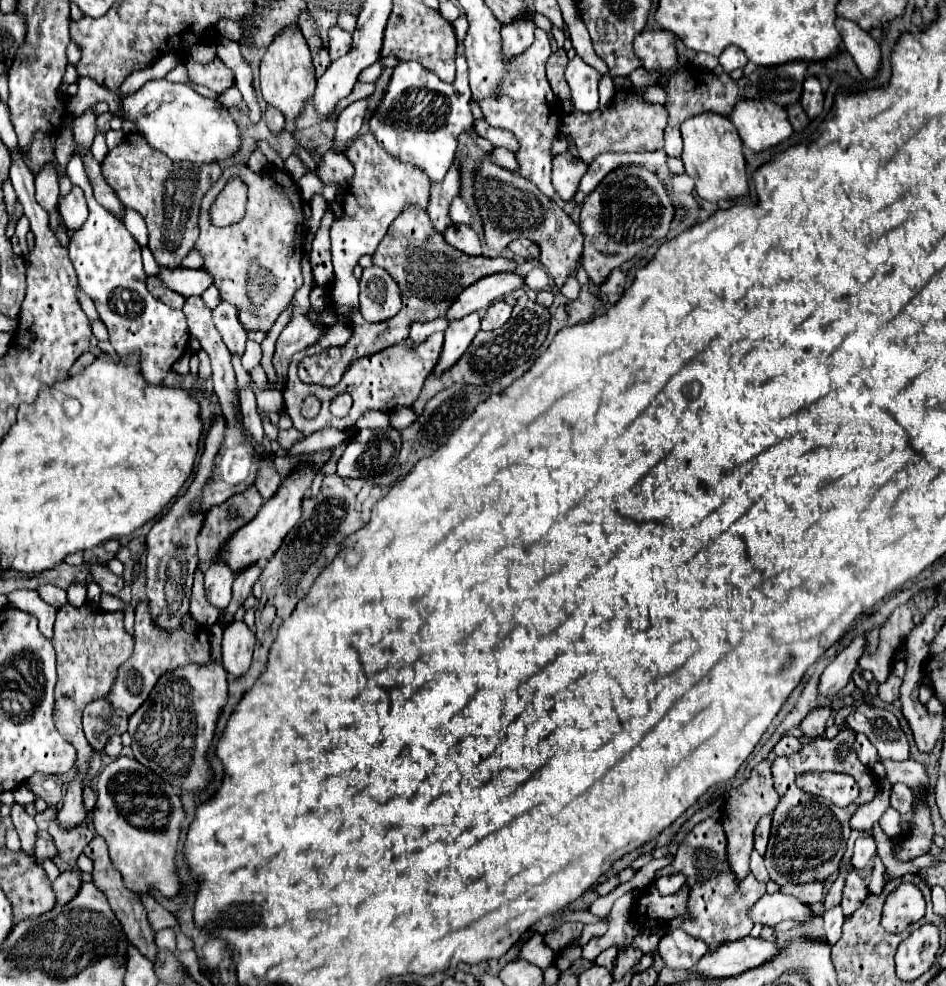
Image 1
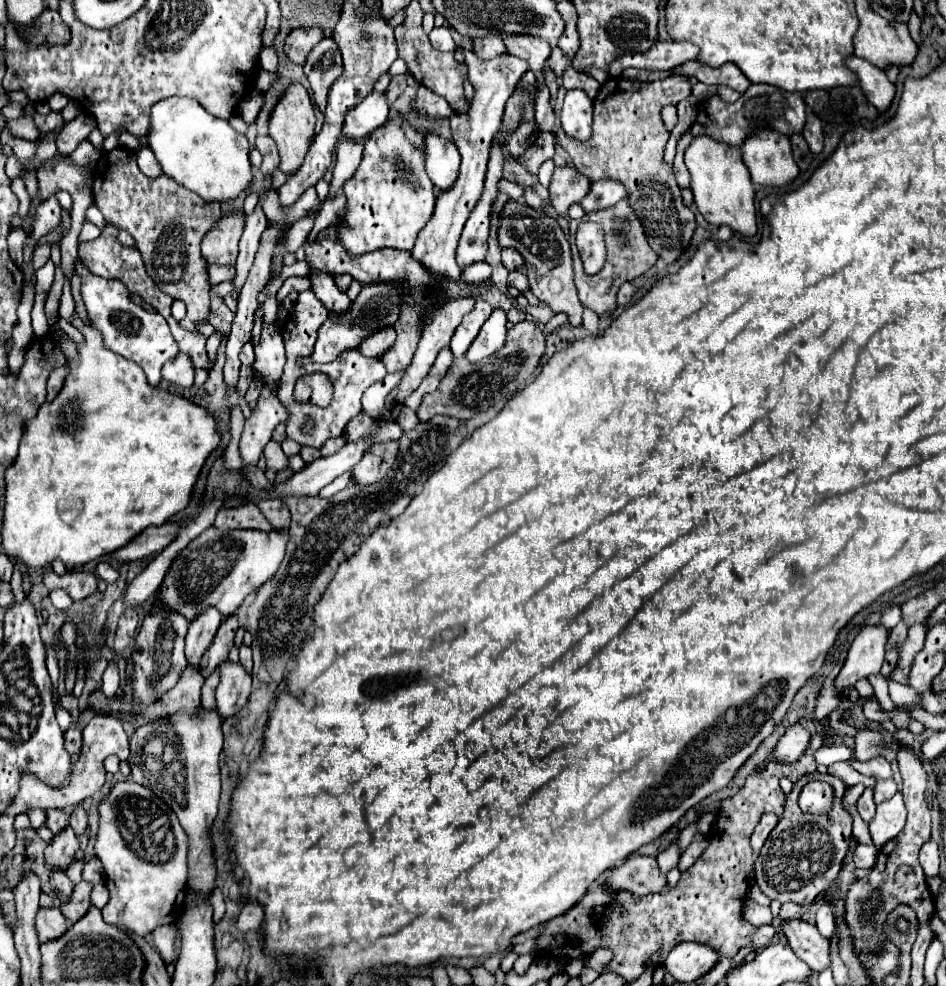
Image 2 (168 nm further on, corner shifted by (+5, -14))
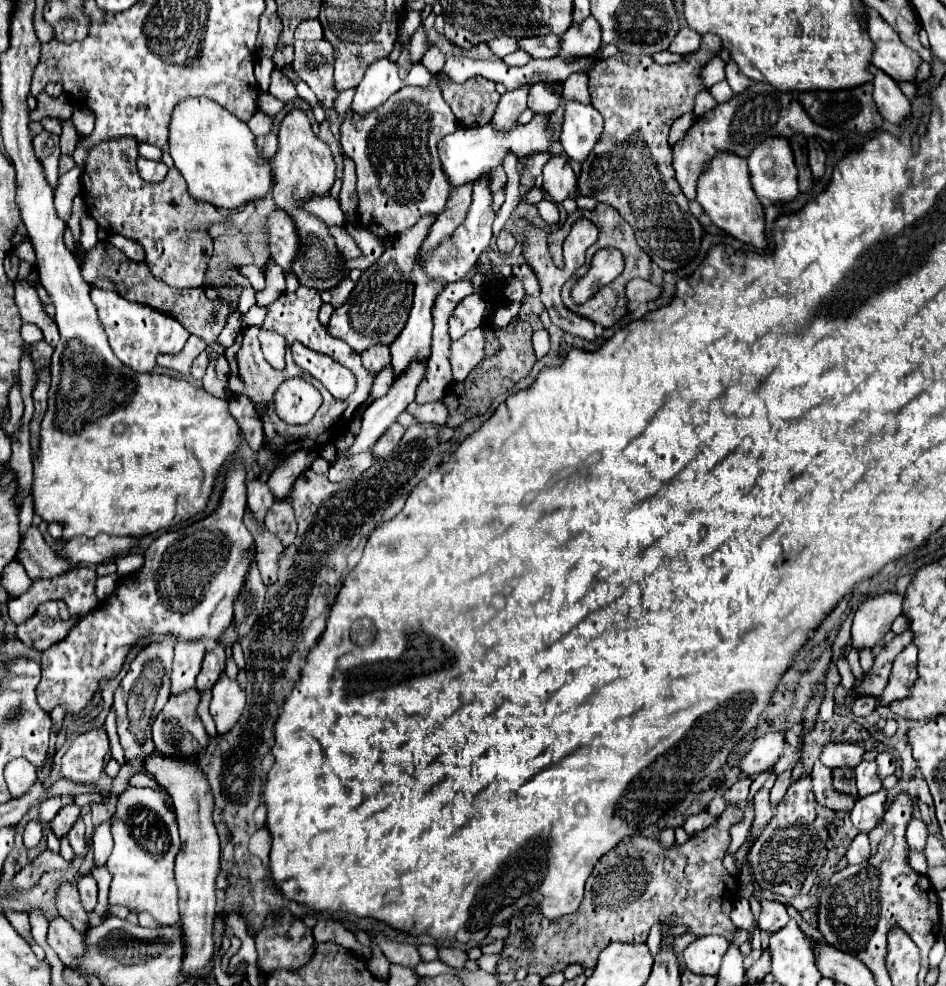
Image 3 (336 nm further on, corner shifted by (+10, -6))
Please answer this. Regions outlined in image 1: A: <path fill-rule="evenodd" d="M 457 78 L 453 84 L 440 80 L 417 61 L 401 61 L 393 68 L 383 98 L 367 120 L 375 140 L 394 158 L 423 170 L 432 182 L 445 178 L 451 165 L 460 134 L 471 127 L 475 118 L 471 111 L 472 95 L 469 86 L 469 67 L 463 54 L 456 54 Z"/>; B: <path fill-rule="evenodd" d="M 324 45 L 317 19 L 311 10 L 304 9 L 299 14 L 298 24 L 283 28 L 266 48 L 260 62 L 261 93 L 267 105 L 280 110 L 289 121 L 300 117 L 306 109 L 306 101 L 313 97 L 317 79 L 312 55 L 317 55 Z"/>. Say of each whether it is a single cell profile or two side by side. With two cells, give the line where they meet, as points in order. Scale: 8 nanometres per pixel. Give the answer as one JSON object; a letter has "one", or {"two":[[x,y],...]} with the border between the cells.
{"A":"one","B":{"two":[[298,24],[297,26],[312,54]]}}

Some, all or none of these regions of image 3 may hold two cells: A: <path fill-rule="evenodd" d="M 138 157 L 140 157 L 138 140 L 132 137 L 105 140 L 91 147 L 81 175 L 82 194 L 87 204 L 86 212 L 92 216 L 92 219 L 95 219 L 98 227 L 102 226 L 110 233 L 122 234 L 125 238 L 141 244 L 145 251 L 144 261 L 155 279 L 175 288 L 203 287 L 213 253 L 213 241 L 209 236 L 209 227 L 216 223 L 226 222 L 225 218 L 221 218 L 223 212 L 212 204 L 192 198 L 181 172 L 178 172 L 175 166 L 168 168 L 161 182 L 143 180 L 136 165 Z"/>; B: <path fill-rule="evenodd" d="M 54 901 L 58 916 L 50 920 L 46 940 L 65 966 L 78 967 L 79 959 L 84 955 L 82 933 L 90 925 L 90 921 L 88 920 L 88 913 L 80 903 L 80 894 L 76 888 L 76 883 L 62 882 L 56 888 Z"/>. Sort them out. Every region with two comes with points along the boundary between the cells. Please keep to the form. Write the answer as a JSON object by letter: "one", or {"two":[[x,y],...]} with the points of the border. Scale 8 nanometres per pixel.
{"A":"one","B":{"two":[[58,915],[62,916],[81,933]]}}

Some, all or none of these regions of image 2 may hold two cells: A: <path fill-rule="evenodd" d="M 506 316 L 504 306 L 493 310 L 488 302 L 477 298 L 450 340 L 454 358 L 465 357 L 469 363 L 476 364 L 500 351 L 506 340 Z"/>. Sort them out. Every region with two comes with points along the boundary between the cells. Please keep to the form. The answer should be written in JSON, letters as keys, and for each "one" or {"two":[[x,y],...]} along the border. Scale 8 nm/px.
{"A":{"two":[[493,310],[481,325],[475,338],[467,348],[465,356]]}}

